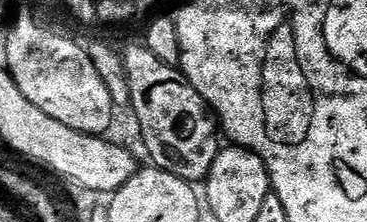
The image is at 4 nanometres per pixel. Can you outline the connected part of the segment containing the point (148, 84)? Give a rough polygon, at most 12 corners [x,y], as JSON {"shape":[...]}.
{"shape":[[145,44],[122,51],[147,158],[202,183],[221,149],[211,106]]}

